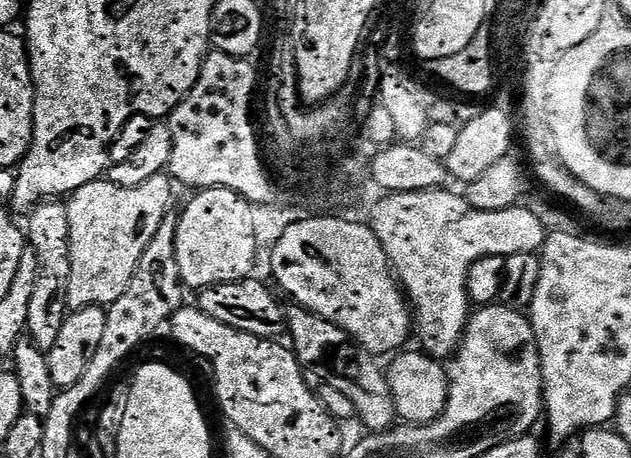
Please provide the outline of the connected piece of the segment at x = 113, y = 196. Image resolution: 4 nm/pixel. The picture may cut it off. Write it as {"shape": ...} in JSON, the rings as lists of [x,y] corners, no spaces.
{"shape":[[[164,173],[131,185],[106,180],[101,177],[82,185],[66,199],[69,223],[66,290],[67,306],[72,309],[107,308],[126,290],[144,246],[162,222],[160,214],[172,199],[174,183]]]}

